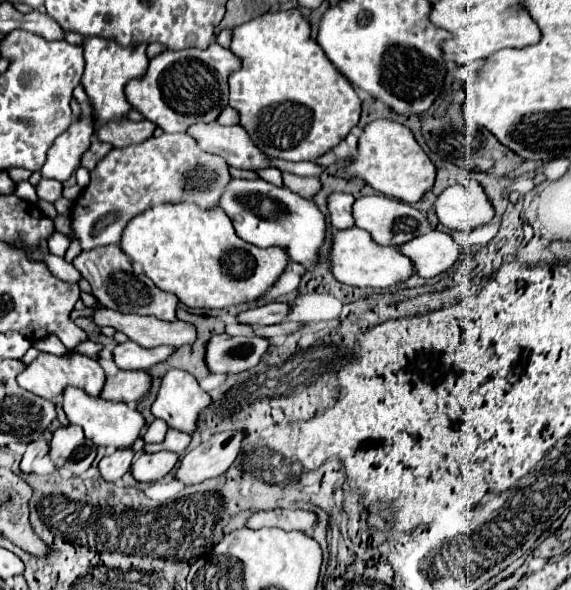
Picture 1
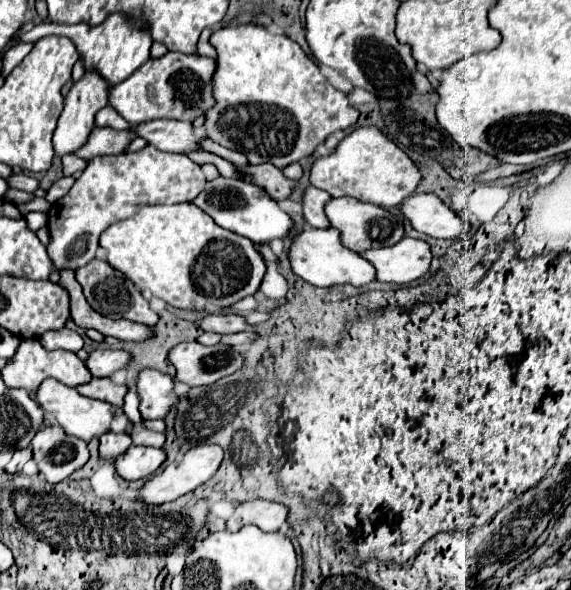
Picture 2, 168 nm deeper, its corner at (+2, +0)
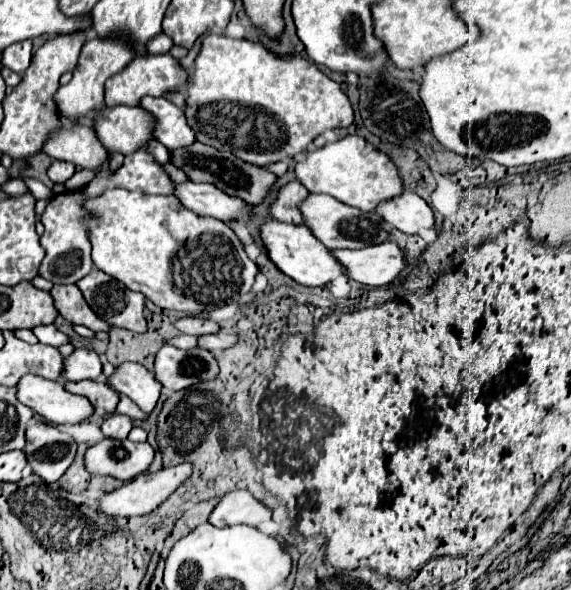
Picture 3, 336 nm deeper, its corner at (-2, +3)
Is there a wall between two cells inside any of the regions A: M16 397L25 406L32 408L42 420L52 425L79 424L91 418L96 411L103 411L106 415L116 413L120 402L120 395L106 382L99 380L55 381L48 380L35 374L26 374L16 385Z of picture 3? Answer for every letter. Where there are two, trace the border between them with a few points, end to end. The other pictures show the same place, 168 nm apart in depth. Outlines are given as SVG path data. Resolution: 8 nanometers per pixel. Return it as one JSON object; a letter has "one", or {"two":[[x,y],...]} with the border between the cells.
{"A":{"two":[[63,381],[63,386],[68,391],[84,395],[96,410]]}}

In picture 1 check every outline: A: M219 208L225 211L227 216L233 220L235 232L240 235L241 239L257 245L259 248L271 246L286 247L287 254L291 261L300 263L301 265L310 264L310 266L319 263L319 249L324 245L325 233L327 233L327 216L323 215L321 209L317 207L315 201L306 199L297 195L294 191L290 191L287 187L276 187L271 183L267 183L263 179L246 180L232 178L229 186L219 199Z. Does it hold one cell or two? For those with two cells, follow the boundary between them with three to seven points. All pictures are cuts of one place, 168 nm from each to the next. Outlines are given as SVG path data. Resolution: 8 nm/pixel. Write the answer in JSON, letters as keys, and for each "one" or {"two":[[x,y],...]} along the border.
{"A":"one"}

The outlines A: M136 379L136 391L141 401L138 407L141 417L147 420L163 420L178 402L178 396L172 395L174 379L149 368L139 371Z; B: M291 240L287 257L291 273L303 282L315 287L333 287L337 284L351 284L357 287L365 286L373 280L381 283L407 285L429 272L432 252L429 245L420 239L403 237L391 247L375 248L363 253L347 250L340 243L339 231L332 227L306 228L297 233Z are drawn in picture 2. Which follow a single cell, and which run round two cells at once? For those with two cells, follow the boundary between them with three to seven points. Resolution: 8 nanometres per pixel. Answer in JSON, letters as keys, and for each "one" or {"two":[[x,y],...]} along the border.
{"A":"one","B":{"two":[[360,254],[374,268],[375,278]]}}

